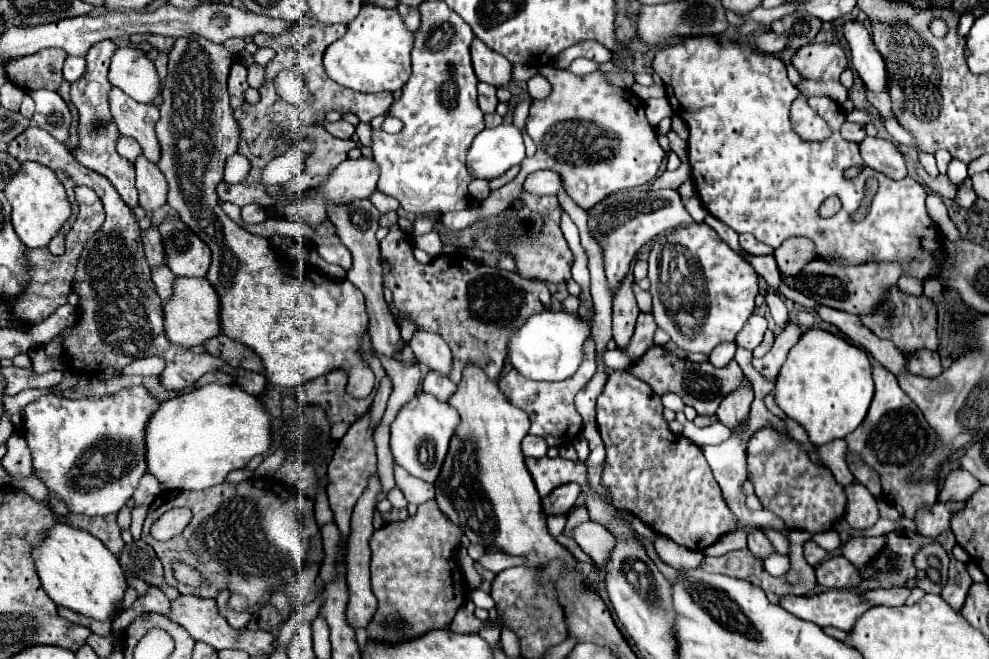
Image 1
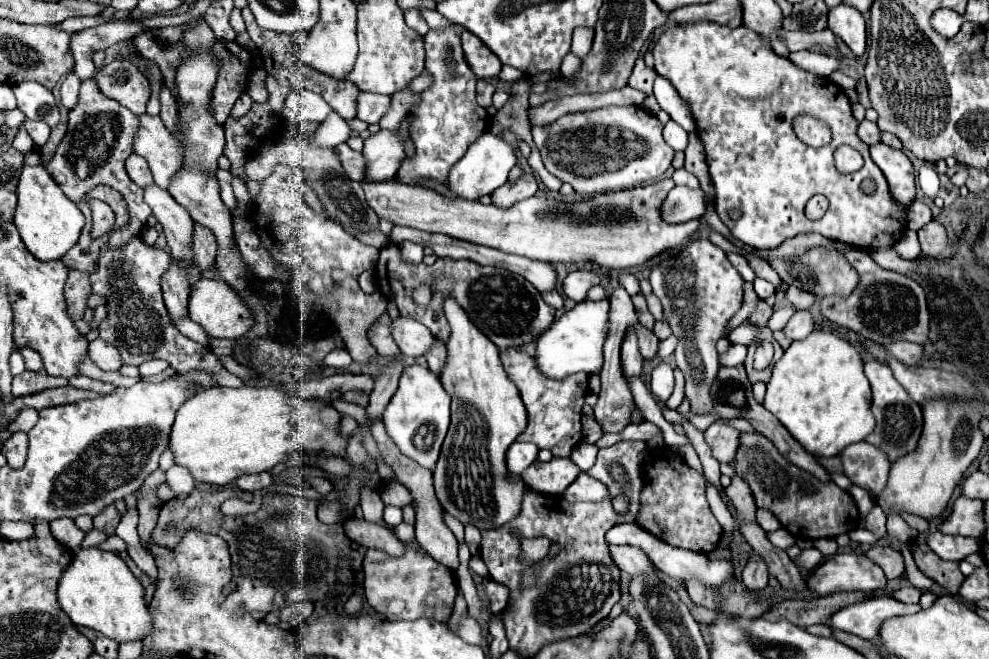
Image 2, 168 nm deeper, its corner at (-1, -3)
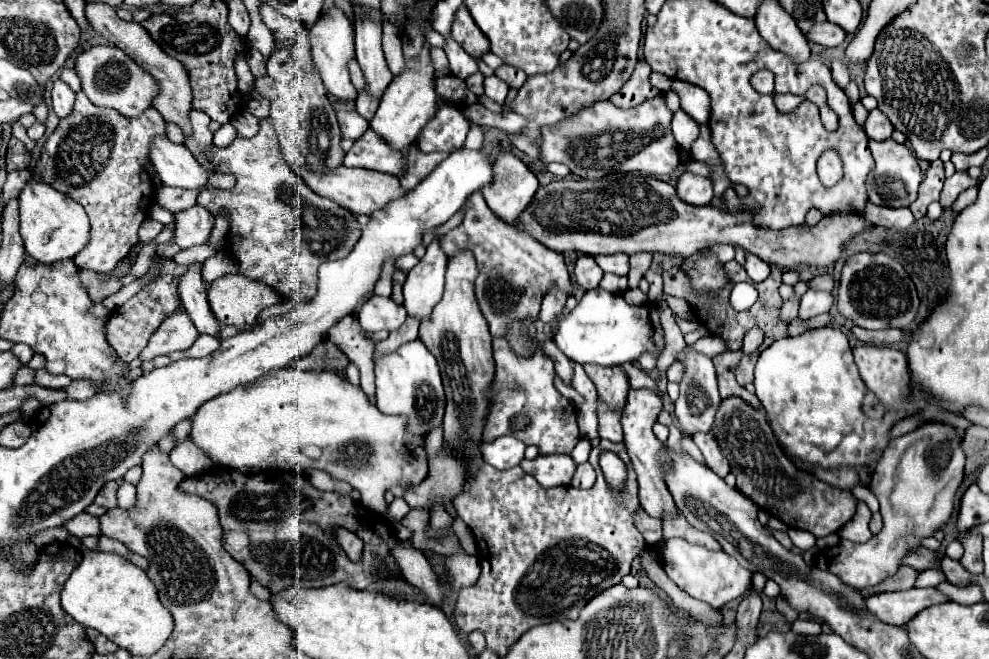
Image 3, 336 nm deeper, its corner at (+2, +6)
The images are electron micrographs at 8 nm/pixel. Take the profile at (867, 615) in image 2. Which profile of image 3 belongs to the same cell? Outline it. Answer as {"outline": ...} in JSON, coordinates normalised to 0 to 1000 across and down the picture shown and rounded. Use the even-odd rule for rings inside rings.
{"outline":[[[922,892],[916,898],[894,898],[876,907],[876,926],[894,947],[914,950],[930,926],[957,914],[959,907],[944,892]]]}

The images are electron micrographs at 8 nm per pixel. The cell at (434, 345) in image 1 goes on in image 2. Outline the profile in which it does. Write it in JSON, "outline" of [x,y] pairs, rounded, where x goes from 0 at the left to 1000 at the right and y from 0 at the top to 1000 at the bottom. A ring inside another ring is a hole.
{"outline":[[[401,481],[395,487],[395,511],[399,514],[405,536],[418,545],[430,539],[440,517],[428,490],[414,481]]]}

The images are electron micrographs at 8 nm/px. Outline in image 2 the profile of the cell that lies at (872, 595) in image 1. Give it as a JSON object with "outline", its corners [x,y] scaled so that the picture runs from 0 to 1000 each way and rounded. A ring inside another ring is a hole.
{"outline":[[[913,891],[913,894],[907,894],[907,897],[903,900],[903,906],[909,909],[909,912],[913,912],[913,915],[929,915],[931,900],[933,900],[933,897],[927,894],[927,891]]]}

